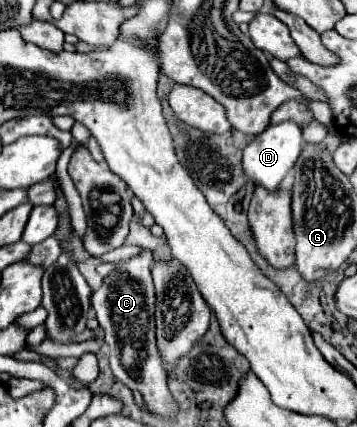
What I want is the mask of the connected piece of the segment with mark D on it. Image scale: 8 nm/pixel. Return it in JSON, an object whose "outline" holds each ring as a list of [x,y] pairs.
{"outline":[[[276,124],[268,126],[262,134],[254,136],[252,142],[248,142],[242,156],[242,168],[252,186],[262,186],[268,190],[278,188],[278,184],[286,178],[286,174],[296,164],[296,158],[300,156],[300,134],[302,132],[296,124]]]}

